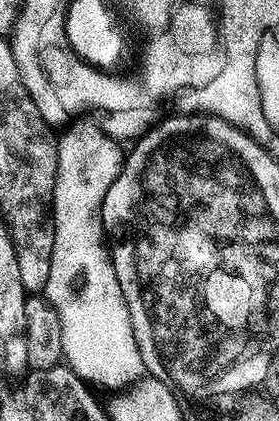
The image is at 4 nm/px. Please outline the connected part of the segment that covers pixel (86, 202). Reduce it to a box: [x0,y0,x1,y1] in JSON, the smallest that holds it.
[42,120,146,392]

